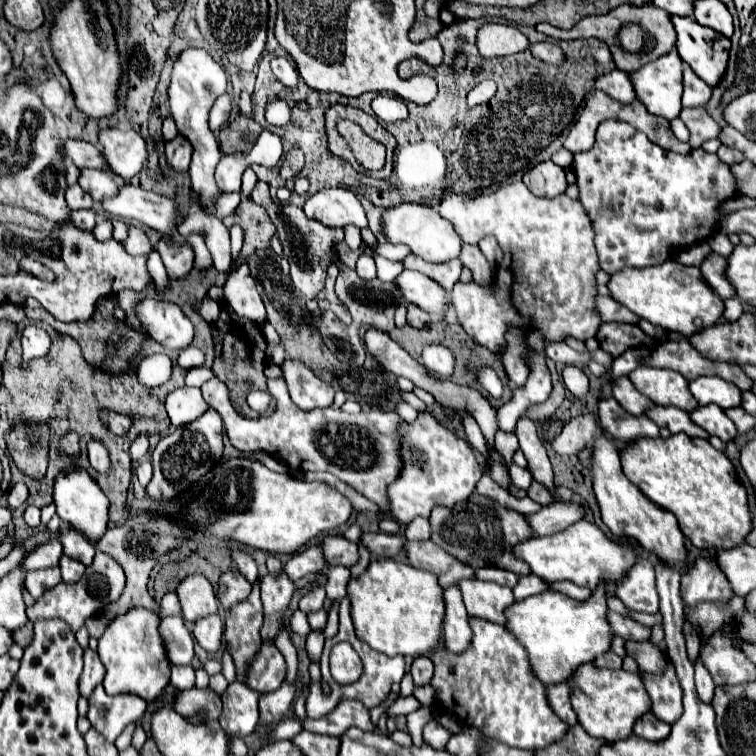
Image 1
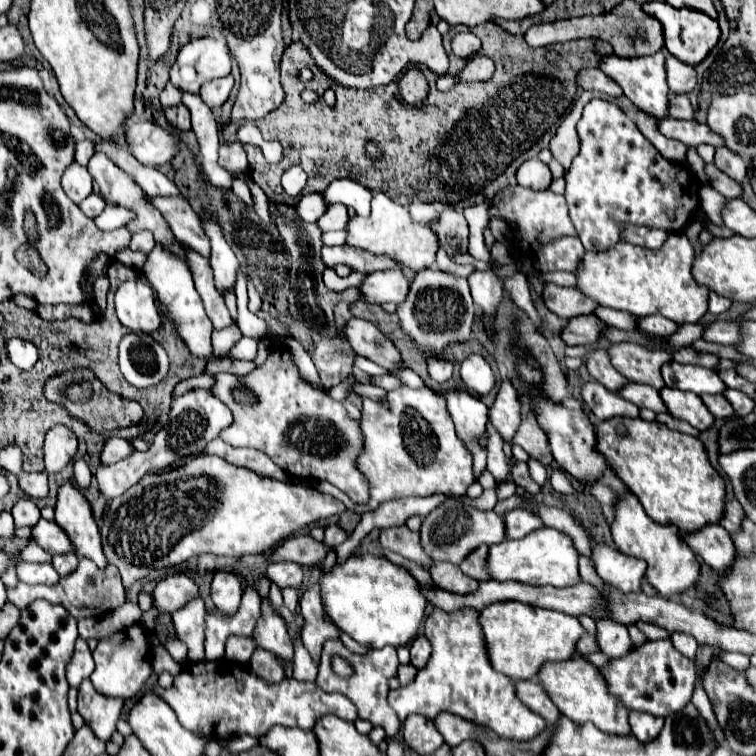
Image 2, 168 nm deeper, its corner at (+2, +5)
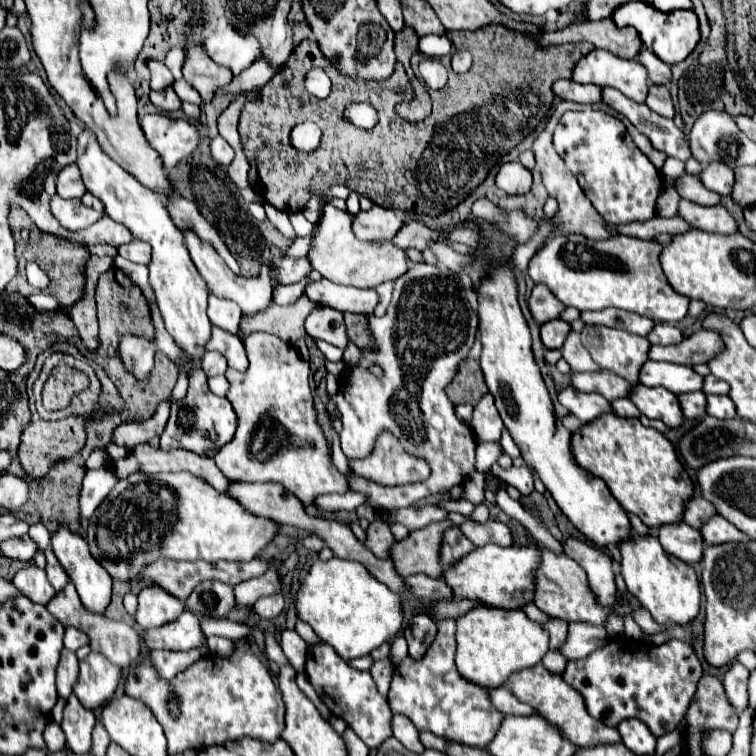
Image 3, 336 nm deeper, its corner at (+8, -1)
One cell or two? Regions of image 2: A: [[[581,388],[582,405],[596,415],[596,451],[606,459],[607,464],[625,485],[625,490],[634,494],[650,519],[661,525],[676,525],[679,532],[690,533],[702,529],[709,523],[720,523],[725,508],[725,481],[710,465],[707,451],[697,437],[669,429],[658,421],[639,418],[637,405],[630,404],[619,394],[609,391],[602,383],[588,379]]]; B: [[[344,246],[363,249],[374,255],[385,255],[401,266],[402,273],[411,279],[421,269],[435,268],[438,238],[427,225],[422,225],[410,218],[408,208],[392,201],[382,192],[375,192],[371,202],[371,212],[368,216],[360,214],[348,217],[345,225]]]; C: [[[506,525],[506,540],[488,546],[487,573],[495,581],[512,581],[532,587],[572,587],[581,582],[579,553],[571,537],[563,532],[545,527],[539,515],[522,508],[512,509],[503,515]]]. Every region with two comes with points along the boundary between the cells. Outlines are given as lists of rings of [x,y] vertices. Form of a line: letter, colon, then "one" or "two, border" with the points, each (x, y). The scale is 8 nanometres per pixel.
A: two, border (638, 418), (611, 416), (598, 422)
B: one
C: two, border (544, 526), (536, 528), (522, 538), (506, 540)

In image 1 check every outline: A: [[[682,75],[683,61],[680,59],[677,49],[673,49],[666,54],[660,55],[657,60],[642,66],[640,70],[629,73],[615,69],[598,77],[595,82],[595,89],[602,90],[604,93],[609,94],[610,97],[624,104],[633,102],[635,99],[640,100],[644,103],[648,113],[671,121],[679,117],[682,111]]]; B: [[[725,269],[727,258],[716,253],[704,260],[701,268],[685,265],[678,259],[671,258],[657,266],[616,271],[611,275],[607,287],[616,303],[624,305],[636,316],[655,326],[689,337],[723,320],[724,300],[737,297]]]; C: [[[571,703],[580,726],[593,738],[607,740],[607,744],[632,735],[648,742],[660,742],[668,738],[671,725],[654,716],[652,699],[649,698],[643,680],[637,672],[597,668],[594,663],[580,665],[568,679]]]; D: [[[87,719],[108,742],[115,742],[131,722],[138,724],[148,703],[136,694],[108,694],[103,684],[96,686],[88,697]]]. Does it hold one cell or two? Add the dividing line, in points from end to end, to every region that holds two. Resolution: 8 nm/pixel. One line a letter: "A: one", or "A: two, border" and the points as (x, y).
A: two, border (629, 73), (628, 77), (631, 80), (637, 98)
B: two, border (700, 268), (705, 281), (723, 300)
C: two, border (650, 711), (645, 712), (633, 723), (633, 734)
D: one

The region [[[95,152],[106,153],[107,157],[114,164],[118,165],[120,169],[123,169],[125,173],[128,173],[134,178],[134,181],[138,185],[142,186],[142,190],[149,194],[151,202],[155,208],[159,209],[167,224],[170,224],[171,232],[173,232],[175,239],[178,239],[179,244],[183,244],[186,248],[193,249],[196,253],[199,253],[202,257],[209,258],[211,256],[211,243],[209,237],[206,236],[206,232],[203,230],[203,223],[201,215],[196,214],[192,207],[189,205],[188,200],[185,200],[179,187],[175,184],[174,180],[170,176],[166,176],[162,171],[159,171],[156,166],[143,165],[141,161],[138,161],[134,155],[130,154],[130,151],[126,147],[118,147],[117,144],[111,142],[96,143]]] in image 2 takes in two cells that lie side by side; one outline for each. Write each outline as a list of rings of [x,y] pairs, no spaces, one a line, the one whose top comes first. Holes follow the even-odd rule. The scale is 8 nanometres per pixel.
[[[100,142],[96,143],[95,152],[106,153],[114,164],[142,186],[142,190],[149,194],[149,197],[184,197],[170,176],[166,176],[156,166],[143,165],[130,154],[126,147],[122,145],[118,147],[117,144],[111,142]]]
[[[153,197],[151,202],[159,209],[179,244],[193,249],[202,257],[211,256],[211,243],[203,230],[201,215],[196,214],[188,200],[181,197]]]

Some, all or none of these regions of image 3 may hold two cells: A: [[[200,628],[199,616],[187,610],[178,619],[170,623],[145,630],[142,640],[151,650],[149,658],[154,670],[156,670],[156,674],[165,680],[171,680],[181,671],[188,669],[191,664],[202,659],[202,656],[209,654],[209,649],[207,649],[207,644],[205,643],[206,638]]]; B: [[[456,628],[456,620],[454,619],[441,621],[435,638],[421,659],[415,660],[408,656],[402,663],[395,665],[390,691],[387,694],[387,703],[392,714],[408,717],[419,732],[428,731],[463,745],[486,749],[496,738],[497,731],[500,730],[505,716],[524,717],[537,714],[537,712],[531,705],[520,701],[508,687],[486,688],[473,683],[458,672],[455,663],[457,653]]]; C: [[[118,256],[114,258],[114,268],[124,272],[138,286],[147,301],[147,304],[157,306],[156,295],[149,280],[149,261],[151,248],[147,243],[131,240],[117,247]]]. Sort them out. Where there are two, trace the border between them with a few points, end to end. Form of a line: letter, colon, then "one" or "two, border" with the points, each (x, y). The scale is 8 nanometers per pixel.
A: two, border (204, 642), (183, 651), (163, 648), (151, 650)
B: two, border (489, 688), (491, 702), (504, 716)
C: two, border (118, 256), (132, 262), (146, 265)

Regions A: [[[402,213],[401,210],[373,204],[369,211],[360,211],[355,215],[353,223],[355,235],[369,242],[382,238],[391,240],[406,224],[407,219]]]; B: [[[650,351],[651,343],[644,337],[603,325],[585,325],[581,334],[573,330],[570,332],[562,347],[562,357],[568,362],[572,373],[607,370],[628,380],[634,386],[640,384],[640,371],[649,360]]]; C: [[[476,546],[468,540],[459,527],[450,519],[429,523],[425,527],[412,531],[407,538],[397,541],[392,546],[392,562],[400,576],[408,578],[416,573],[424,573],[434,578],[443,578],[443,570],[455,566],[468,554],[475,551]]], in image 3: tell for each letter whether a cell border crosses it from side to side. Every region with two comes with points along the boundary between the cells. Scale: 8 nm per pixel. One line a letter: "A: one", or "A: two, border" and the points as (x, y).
A: one
B: two, border (581, 334), (581, 343), (601, 369)
C: two, border (457, 527), (453, 527), (442, 537), (439, 558), (444, 568)

